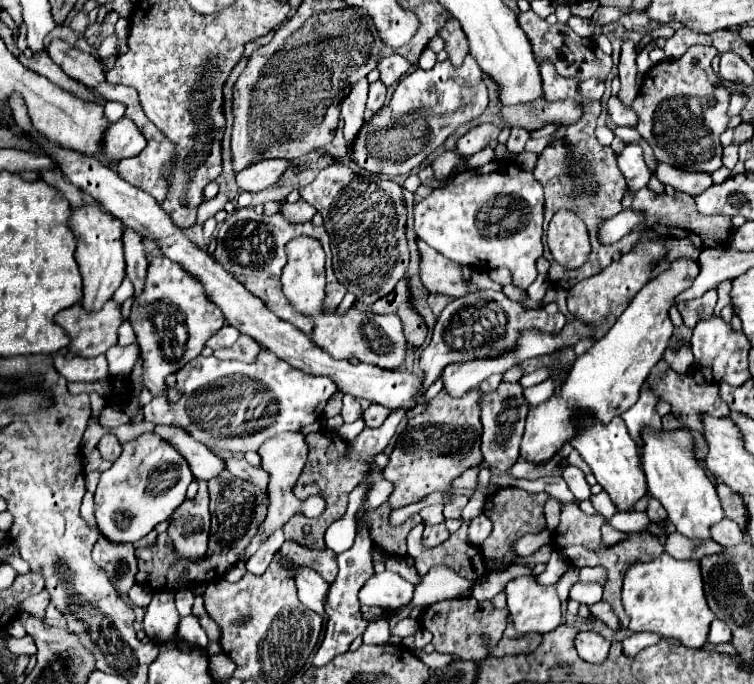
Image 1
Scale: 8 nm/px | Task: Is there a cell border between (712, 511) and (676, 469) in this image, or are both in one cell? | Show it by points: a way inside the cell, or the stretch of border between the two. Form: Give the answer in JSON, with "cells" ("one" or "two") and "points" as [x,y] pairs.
{"cells":"one","points":[[707,512],[678,478]]}

